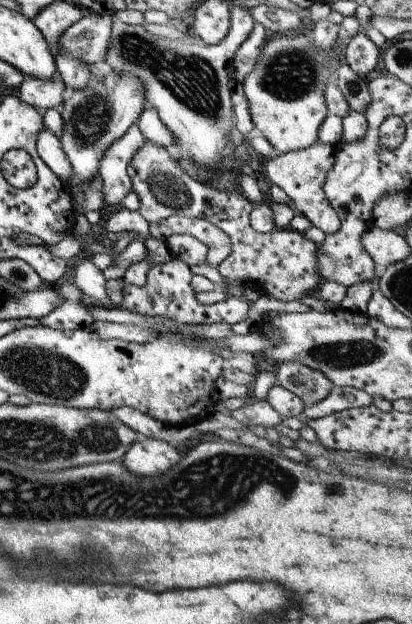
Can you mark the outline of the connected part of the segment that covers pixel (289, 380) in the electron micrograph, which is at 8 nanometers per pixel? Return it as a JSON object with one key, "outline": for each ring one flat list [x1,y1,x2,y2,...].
{"outline":[[286,361,276,368,276,386,290,391,304,406,318,404,329,395,333,385,320,371,314,371,296,361]]}

